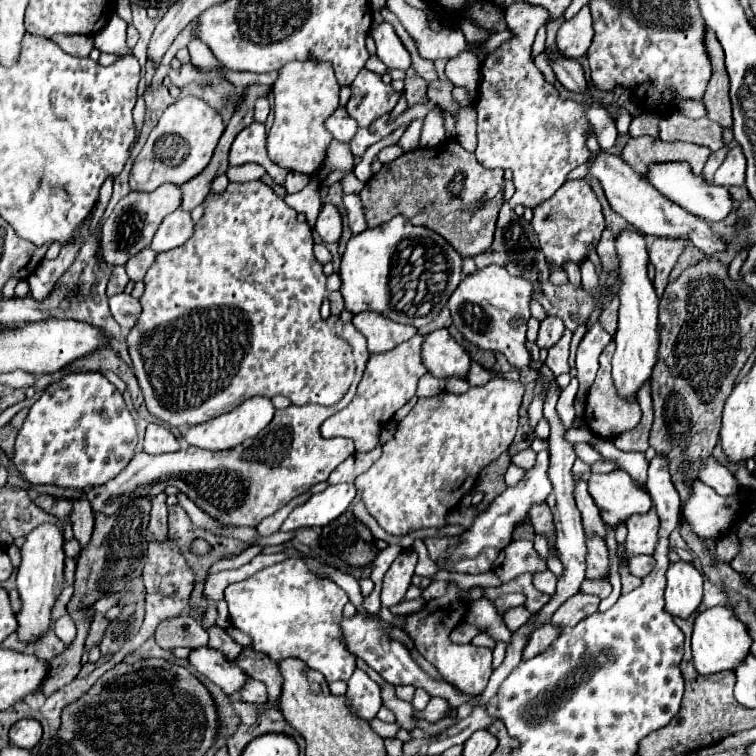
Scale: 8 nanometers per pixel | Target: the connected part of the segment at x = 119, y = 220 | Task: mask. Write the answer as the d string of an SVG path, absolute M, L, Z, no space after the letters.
M163 184L155 192L147 192L147 194L129 192L127 196L123 196L101 226L105 262L109 266L115 266L115 264L125 266L131 256L135 256L137 252L141 252L143 248L147 248L151 244L163 218L167 214L171 214L173 210L177 210L179 206L181 206L181 188L175 184Z

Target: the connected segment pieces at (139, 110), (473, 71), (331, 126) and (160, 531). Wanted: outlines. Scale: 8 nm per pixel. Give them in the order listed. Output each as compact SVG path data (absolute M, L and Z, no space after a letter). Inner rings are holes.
M137 98L137 102L133 109L133 119L134 119L134 123L136 126L137 138L135 139L135 142L131 145L130 152L132 151L132 149L134 148L134 146L138 140L141 128L144 123L145 111L146 111L146 106L145 106L144 98Z
M465 48L459 56L455 56L453 60L447 62L445 66L445 74L447 78L455 84L455 86L463 86L471 92L473 100L477 94L477 82L481 78L481 64L475 56L475 52L471 52L471 48Z
M337 108L333 112L333 116L329 116L329 120L325 122L325 128L339 142L351 142L355 138L357 130L359 130L357 122L351 116L347 116L347 110L345 108Z
M159 494L151 500L151 522L149 522L149 530L153 536L157 536L157 540L161 540L161 536L167 534L167 504L165 504L167 494Z

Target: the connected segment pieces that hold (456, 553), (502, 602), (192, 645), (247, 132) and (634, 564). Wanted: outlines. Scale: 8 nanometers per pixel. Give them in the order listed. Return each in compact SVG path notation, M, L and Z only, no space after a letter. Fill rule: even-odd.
M539 452L537 454L537 466L533 470L525 472L523 480L515 488L507 488L501 496L497 496L495 502L475 518L473 528L469 528L463 536L459 536L461 542L453 548L453 554L451 554L449 562L455 564L461 558L473 558L483 548L489 548L489 546L503 550L507 544L511 544L511 532L517 526L517 522L521 522L523 518L529 516L529 510L531 510L533 502L535 504L543 502L549 496L549 492L553 490L551 484L549 484L549 478L547 478L547 464L549 464L549 452Z
M501 594L494 602L497 612L503 617L504 613L510 608L523 606L525 596L523 594Z
M179 614L177 618L171 618L159 624L155 632L155 640L161 648L167 648L167 650L173 650L179 646L195 650L207 644L207 632L189 614Z
M253 122L245 130L241 130L237 134L233 146L231 146L229 164L241 166L241 164L247 164L247 162L255 162L255 164L259 164L267 170L267 174L273 178L275 184L285 186L287 170L269 160L267 148L265 148L265 136L267 136L265 124L261 124L261 122Z
M635 556L633 560L629 560L629 570L633 576L637 578L645 578L655 566L653 556Z

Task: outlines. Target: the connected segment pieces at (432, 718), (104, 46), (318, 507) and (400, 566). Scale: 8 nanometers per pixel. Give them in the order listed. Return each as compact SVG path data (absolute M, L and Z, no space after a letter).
M431 698L429 706L427 706L425 710L414 710L413 717L421 720L427 720L427 722L437 722L437 720L441 720L441 718L445 716L447 708L449 708L449 704L445 704L445 700L441 700L441 698Z
M113 14L109 24L101 32L97 32L95 38L93 38L95 48L99 52L115 54L117 58L123 58L123 56L131 54L125 40L127 40L127 24L117 14Z
M335 484L319 494L313 494L307 504L297 506L289 514L289 518L281 526L281 532L293 532L311 526L327 526L349 508L355 494L355 484Z
M413 548L401 550L401 554L395 558L395 562L391 564L391 568L383 578L383 592L381 592L383 606L389 608L403 600L407 588L411 586L415 564L417 564L417 552Z

